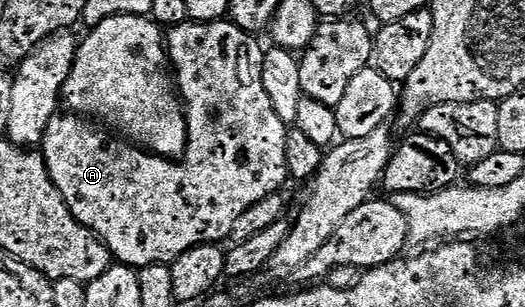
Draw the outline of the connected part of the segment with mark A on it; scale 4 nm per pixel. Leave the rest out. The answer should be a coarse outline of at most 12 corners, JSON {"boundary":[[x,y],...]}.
{"boundary":[[169,28],[186,154],[59,113],[40,144],[119,264],[221,244],[290,173],[266,51]]}

